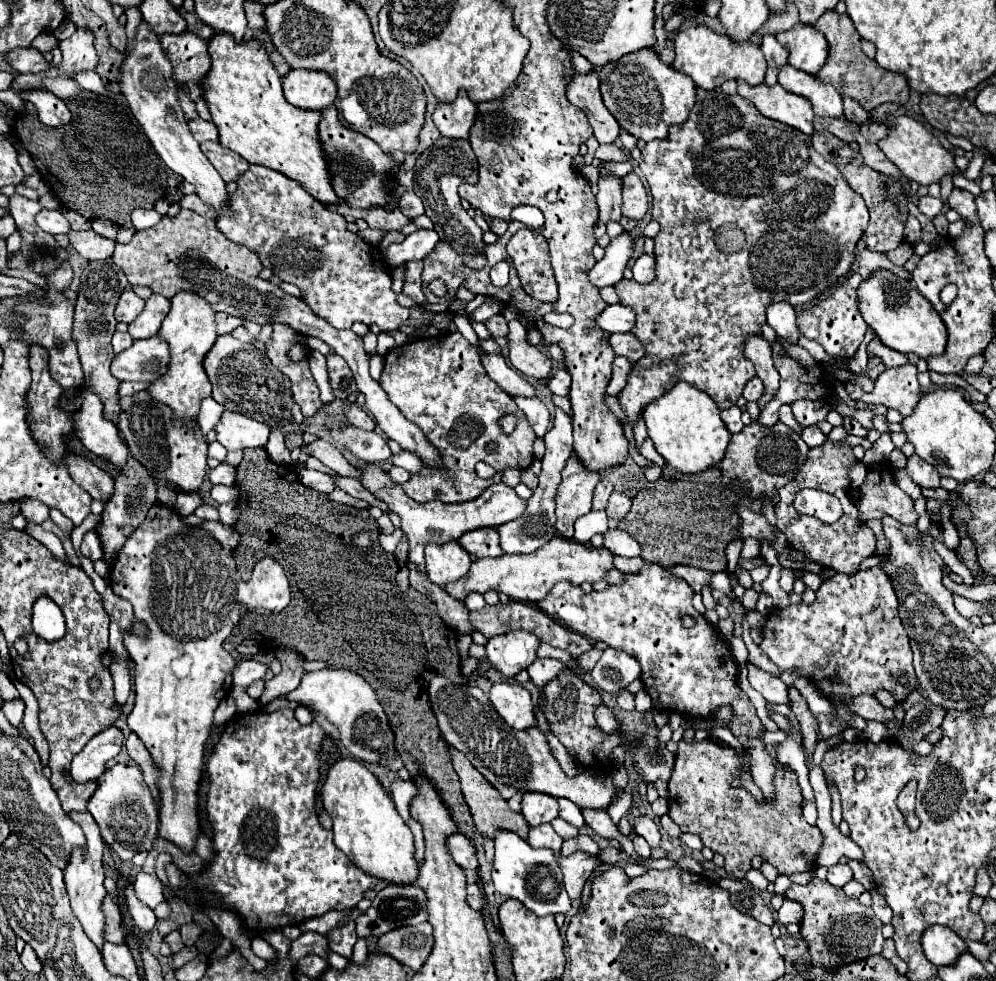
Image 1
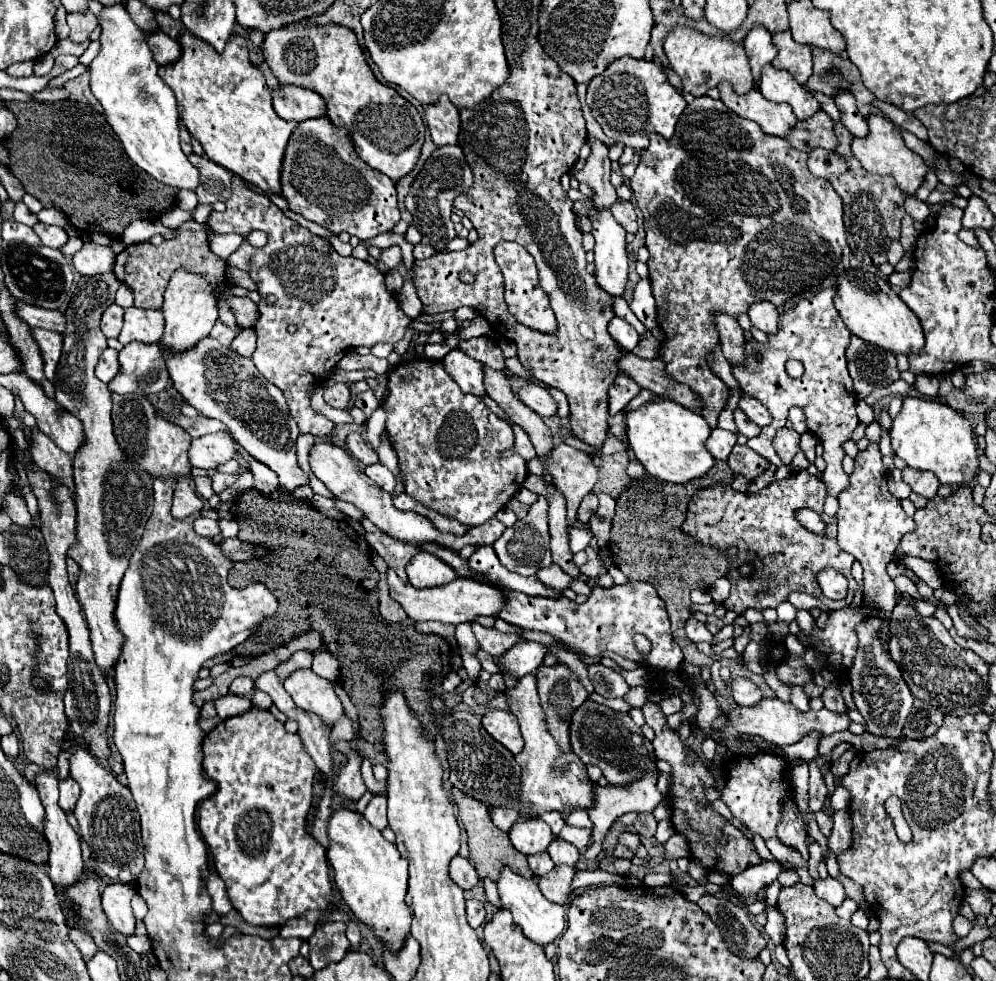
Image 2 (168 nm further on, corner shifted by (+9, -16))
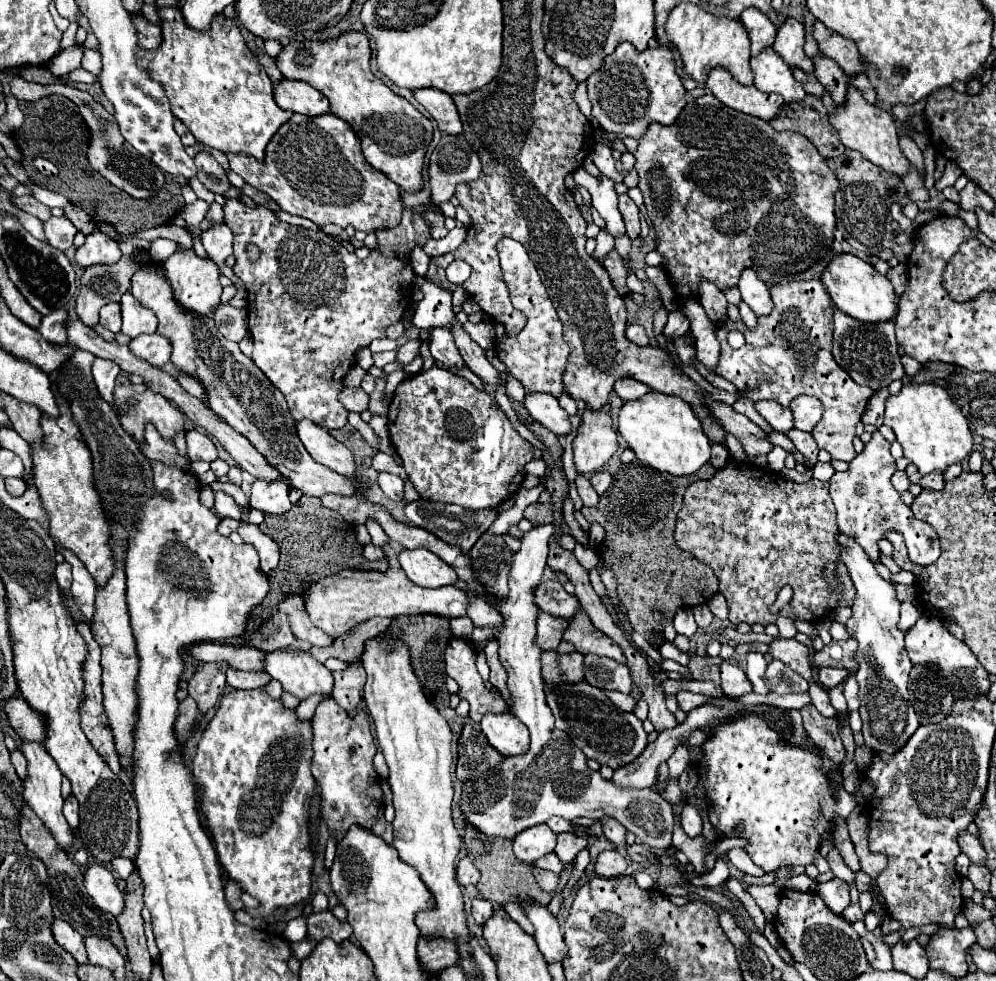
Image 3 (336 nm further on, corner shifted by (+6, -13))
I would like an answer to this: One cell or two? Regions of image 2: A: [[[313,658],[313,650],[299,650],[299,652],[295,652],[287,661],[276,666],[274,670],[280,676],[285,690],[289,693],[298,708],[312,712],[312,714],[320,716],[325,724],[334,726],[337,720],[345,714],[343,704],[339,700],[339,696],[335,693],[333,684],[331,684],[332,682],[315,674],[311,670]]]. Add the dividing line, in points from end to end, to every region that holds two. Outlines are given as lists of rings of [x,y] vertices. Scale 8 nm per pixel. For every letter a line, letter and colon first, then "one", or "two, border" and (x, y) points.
A: two, border (310, 668), (294, 669), (283, 681)

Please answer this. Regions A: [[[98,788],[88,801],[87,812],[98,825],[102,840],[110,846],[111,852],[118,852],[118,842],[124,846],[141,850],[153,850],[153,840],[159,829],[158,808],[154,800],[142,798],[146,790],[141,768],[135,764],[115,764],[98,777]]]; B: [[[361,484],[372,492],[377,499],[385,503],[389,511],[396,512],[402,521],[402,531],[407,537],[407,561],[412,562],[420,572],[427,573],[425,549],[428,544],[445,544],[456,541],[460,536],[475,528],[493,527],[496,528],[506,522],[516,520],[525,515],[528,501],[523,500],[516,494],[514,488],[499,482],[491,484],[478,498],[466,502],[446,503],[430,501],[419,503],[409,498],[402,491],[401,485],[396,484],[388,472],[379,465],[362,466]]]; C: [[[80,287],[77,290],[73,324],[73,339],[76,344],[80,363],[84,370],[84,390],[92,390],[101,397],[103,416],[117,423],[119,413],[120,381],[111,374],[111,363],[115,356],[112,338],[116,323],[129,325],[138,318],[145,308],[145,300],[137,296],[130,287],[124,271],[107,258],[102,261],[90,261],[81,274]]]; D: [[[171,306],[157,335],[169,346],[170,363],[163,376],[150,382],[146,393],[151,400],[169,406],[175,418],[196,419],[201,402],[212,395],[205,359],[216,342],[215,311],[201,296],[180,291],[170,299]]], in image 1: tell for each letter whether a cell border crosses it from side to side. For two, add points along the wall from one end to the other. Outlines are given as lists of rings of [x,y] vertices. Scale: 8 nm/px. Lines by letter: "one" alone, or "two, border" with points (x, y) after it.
A: one
B: one
C: two, border (128, 286), (117, 299), (114, 308), (114, 317), (117, 321)
D: one

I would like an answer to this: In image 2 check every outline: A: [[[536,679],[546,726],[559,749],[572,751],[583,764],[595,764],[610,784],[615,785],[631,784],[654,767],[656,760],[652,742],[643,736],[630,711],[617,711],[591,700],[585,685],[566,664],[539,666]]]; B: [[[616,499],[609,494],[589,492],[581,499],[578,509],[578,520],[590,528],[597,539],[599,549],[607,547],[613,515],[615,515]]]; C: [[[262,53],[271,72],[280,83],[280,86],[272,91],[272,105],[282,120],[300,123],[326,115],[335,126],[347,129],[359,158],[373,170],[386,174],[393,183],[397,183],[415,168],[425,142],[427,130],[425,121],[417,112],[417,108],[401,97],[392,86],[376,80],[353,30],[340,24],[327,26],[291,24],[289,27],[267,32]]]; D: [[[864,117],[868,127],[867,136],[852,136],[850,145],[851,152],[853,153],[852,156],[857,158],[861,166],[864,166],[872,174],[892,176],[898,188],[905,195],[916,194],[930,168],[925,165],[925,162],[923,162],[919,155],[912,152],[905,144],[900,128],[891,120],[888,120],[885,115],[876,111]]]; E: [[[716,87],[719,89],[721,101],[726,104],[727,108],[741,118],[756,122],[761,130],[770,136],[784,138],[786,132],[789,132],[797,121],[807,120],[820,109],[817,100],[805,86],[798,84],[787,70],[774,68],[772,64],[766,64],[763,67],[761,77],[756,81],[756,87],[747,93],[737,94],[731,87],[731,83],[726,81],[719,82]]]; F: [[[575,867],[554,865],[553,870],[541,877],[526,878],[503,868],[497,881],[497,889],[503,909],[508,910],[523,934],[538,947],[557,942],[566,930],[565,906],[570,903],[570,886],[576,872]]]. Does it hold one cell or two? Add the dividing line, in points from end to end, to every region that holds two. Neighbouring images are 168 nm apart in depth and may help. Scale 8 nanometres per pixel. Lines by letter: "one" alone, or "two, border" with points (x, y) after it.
A: two, border (588, 697), (573, 711), (572, 717), (568, 721), (567, 730), (571, 750)
B: two, border (595, 491), (598, 504), (588, 523)
C: two, border (280, 85), (291, 84), (312, 89), (324, 101), (326, 114)
D: one
E: two, border (756, 86), (771, 101), (785, 102), (797, 120)
F: two, border (538, 877), (537, 887), (540, 892), (547, 899), (564, 906)

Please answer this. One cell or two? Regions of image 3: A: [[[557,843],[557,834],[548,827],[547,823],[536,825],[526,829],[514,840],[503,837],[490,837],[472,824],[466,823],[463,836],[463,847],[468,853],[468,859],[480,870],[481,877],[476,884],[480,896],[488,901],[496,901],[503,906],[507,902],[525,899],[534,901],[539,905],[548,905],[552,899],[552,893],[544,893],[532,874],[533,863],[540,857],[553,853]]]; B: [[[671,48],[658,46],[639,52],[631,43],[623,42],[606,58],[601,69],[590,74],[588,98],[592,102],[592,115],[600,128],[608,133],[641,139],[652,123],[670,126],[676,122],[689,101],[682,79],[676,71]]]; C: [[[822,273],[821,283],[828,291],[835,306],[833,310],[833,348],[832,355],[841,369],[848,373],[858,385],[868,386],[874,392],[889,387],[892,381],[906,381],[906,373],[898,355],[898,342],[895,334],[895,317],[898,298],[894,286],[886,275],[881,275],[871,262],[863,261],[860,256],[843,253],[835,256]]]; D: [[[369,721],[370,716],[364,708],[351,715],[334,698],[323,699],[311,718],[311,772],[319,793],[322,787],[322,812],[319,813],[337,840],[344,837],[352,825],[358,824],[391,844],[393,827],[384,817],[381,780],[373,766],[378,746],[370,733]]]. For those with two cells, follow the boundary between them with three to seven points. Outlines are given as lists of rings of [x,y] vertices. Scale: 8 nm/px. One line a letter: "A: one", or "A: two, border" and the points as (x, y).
A: two, border (513, 840), (512, 850), (515, 855), (520, 860), (532, 864)
B: one
C: two, border (835, 308), (837, 307), (850, 316), (868, 323), (894, 320)
D: one

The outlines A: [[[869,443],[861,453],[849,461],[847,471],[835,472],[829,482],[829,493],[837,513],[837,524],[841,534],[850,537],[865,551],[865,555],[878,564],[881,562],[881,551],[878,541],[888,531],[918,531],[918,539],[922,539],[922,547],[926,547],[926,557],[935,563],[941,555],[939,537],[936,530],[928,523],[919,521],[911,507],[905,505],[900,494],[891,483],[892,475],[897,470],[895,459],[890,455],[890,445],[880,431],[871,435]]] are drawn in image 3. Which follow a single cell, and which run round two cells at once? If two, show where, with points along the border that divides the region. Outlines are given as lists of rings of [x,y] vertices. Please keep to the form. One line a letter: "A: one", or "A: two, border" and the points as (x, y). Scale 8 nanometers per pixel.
A: one

